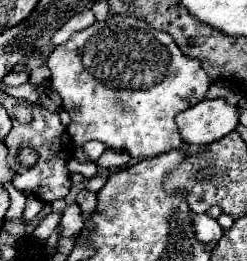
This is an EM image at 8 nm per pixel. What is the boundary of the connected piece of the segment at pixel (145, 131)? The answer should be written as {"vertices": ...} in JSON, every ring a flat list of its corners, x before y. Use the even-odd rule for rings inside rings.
{"vertices":[[112,16,74,34,66,44,54,48,48,56,48,68,52,72,52,90,60,94,64,110,78,108,78,138,72,138,72,142,82,146,88,140,100,140,108,148,128,152,132,158,154,158,180,148,182,134,174,118,178,112,202,102,212,84,200,60,184,56,170,34,154,30,132,16]]}

